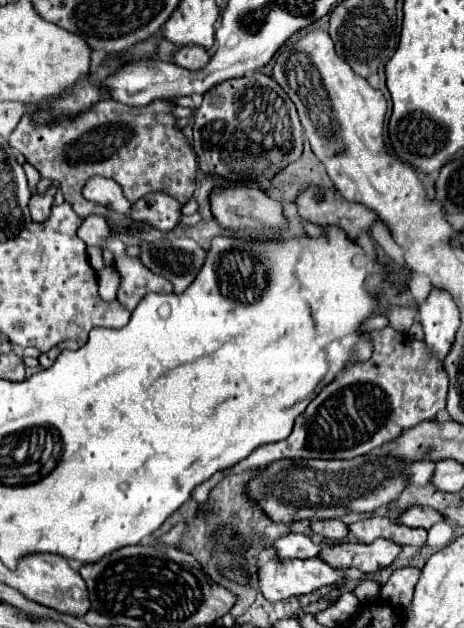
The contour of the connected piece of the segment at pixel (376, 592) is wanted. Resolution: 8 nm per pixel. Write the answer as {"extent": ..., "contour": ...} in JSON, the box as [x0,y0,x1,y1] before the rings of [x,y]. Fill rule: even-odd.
{"extent":[354,579,380,603],"contour":[[[364,579],[364,581],[360,581],[360,583],[356,585],[354,595],[360,599],[360,603],[378,601],[378,597],[380,597],[380,583],[370,581],[370,579]]]}

